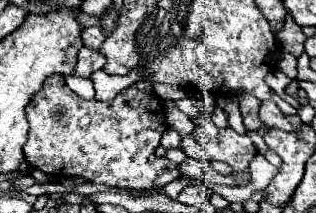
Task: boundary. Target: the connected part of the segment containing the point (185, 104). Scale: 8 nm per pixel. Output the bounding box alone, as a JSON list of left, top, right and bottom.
[175,94,257,185]

